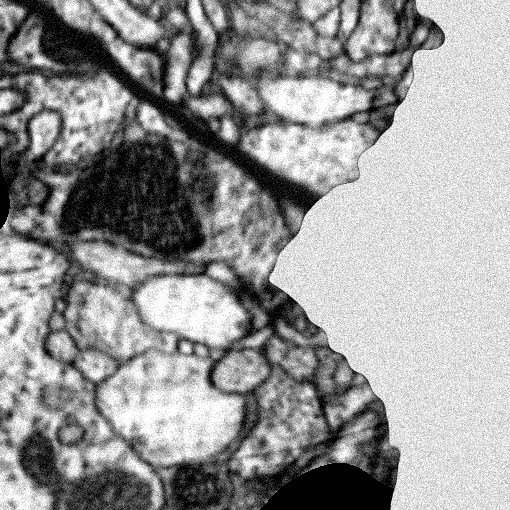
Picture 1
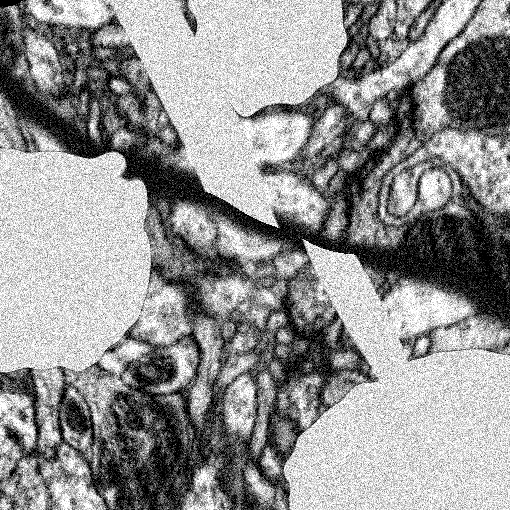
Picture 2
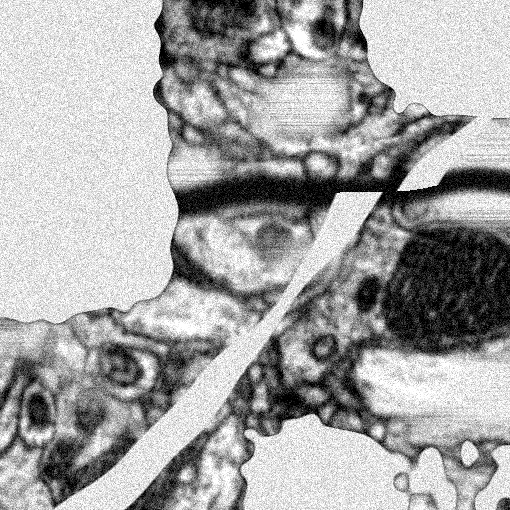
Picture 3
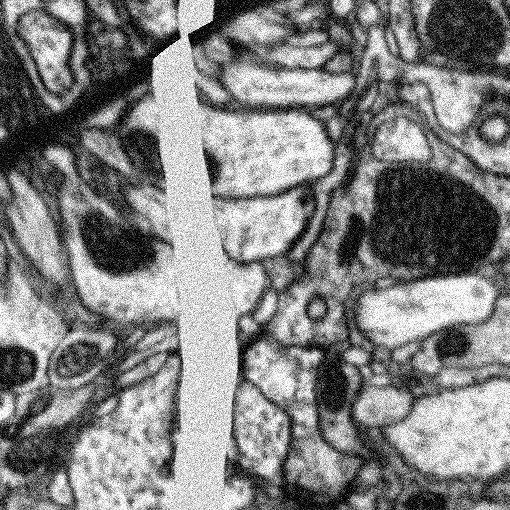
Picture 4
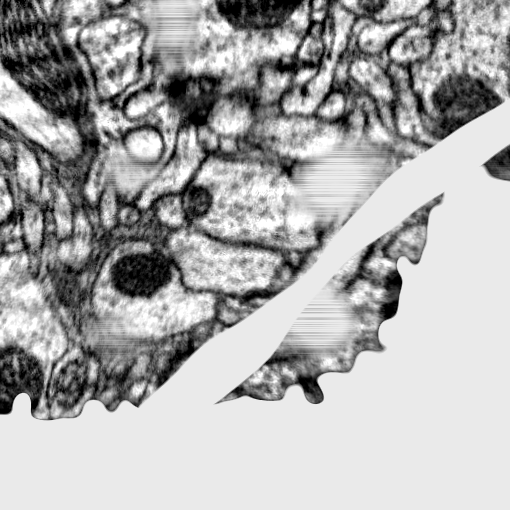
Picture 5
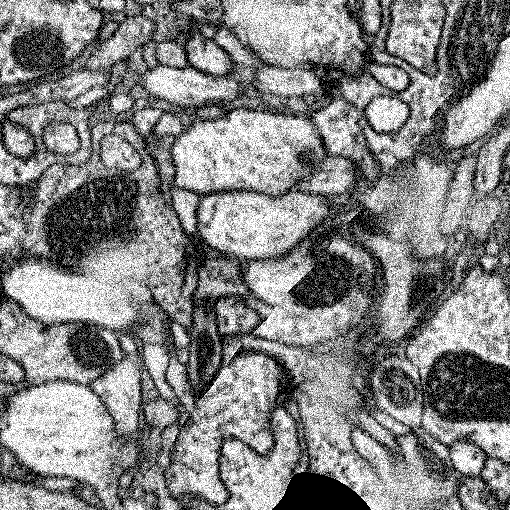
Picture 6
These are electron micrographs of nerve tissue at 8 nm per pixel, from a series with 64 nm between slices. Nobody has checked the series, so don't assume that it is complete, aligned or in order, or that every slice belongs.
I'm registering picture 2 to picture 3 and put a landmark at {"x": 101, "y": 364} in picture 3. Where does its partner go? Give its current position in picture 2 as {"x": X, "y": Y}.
{"x": 131, "y": 378}

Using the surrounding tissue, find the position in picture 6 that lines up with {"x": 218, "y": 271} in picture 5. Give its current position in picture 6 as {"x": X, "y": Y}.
{"x": 268, "y": 235}

